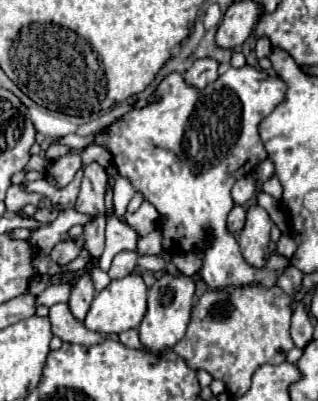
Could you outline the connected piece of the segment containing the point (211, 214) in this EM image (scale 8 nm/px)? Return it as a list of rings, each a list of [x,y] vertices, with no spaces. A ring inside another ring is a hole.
[[[250,65],[240,69],[228,67],[206,87],[206,91],[188,87],[180,73],[170,73],[148,97],[158,97],[158,101],[148,103],[142,109],[128,111],[114,123],[114,127],[126,137],[134,139],[134,133],[138,137],[146,137],[158,147],[174,151],[184,165],[192,167],[194,173],[202,173],[202,195],[184,195],[152,205],[160,213],[164,249],[174,249],[174,253],[204,249],[204,267],[200,275],[208,287],[242,287],[250,283],[274,287],[278,277],[290,265],[284,255],[272,253],[264,267],[252,267],[244,261],[234,235],[226,229],[226,217],[234,207],[230,189],[236,181],[236,173],[246,165],[246,161],[254,167],[258,161],[266,159],[266,151],[258,137],[258,123],[274,111],[274,107],[284,99],[284,93],[286,83],[282,77],[272,77]]]

